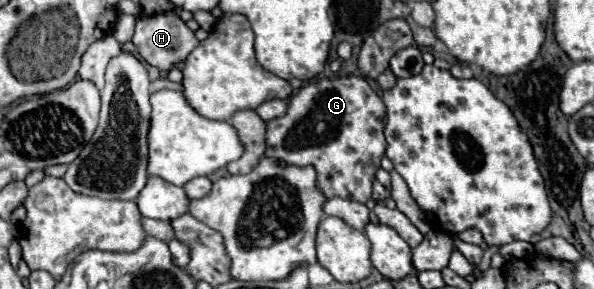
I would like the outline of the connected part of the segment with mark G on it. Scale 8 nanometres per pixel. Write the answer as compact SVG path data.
M319 77L289 97L283 117L267 123L265 157L277 159L283 167L315 167L317 189L327 199L341 197L367 203L375 171L387 147L383 127L385 105L365 77Z

